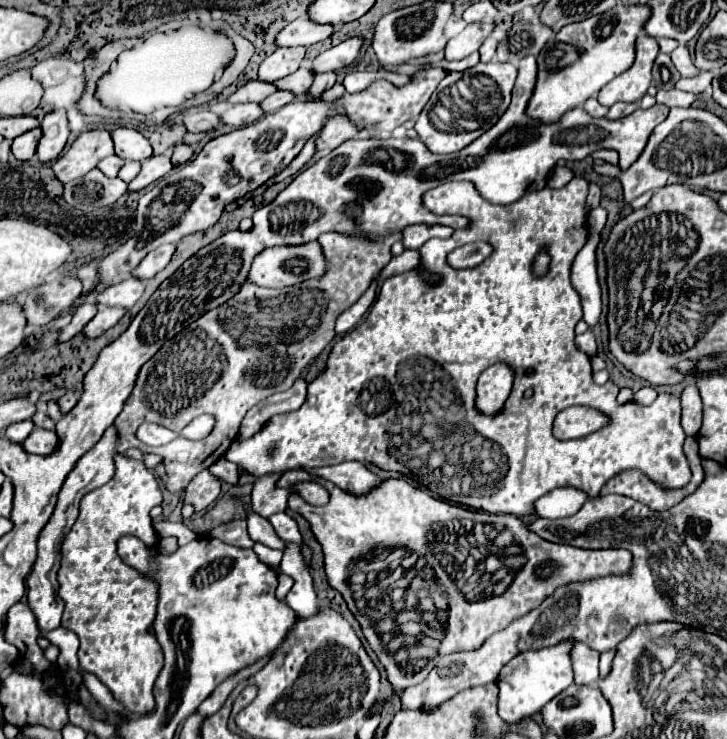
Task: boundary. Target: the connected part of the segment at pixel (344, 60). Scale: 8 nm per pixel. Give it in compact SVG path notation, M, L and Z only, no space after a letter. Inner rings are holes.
M351 36L335 46L331 46L329 50L321 52L315 60L313 60L313 66L315 72L325 72L325 70L339 70L339 68L345 68L349 64L355 62L355 58L359 56L361 48L365 44L365 38L363 36Z

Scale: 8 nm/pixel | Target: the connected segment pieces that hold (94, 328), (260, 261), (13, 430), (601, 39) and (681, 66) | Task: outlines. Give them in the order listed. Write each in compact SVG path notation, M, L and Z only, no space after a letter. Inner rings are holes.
M99 308L97 316L83 328L83 332L85 332L85 336L89 336L89 338L97 338L97 336L101 336L105 330L109 330L111 326L115 326L125 314L127 314L125 308Z
M309 242L301 246L273 246L265 248L265 252L255 258L249 272L249 280L265 288L287 288L311 278L321 278L325 270L327 270L327 260L319 242Z
M23 420L19 424L11 424L7 430L5 430L5 436L15 442L15 444L23 444L23 440L33 432L35 424L31 420Z
M619 4L605 14L567 24L555 32L537 56L539 72L533 94L527 102L527 116L543 124L553 124L567 110L583 106L583 102L595 96L609 80L631 68L635 60L635 40L643 32L649 14L651 10L645 4Z
M677 46L673 52L671 52L671 60L675 64L675 68L679 70L681 76L697 76L701 70L693 64L691 56L689 56L689 50L685 46Z

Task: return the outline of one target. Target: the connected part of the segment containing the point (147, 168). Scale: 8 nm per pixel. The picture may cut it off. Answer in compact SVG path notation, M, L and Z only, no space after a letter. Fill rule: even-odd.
M159 154L159 156L151 156L143 162L143 168L139 172L139 176L129 184L129 190L143 190L149 184L157 182L159 178L167 176L173 170L171 164L171 156L169 154Z

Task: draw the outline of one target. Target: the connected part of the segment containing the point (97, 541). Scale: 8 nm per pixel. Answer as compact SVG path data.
M123 454L115 456L115 476L101 488L89 492L81 500L81 510L75 526L65 536L61 546L61 568L59 568L59 586L61 586L61 600L65 602L65 612L61 626L73 630L79 636L79 666L85 672L95 674L111 692L113 696L125 704L131 714L145 716L155 710L155 696L153 686L163 668L163 652L161 646L151 630L155 618L155 604L157 604L157 588L155 582L147 580L131 566L127 566L115 554L115 544L121 536L133 534L141 538L147 546L157 546L157 534L151 524L151 508L163 502L163 494L159 490L157 478L153 472L147 470L143 460L133 460Z

